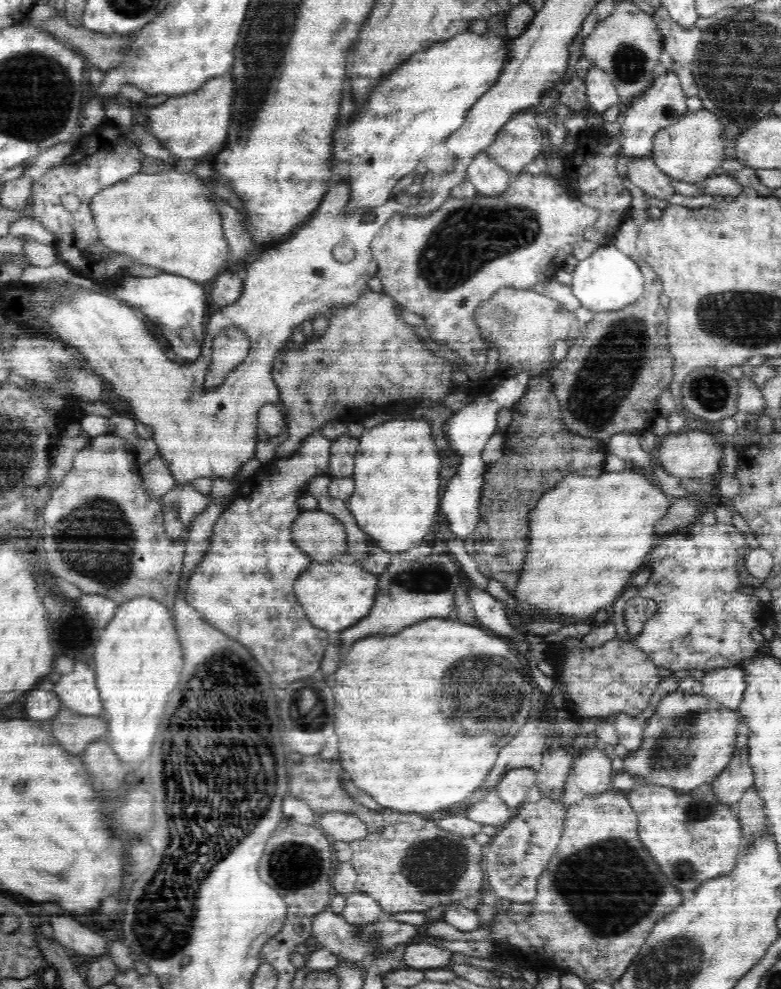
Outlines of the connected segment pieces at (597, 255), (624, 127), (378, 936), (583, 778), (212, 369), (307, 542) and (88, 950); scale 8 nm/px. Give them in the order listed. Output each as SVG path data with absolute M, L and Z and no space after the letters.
M612 243L599 246L592 254L578 261L572 275L572 292L582 306L594 312L610 313L635 303L644 292L645 280L640 267L633 258L622 254Z
M674 64L672 70L668 70L664 76L659 76L654 83L650 85L648 90L636 97L631 103L628 110L624 114L624 122L621 124L621 151L624 154L623 160L636 160L636 158L644 158L644 156L652 157L652 148L654 148L654 136L672 126L674 122L678 122L682 116L689 111L686 105L687 98L680 87L677 71L680 67Z
M324 910L312 918L312 935L322 944L323 948L338 956L342 961L364 966L370 955L384 952L384 950L385 952L393 951L400 944L408 944L410 940L416 938L418 933L416 926L390 920L390 915L383 910L377 921L358 926L348 923L340 913Z
M601 744L577 751L570 773L585 796L600 796L613 787L612 757L604 753Z
M236 326L223 329L213 340L211 363L207 370L209 384L217 387L251 350L249 338Z
M322 510L302 511L300 516L294 520L292 529L293 542L297 548L310 555L314 563L333 561L341 554L347 552L347 533L342 522L334 515Z
M72 914L50 918L56 941L73 954L97 957L107 954L110 944L108 940L76 921L75 918L68 918L68 916Z

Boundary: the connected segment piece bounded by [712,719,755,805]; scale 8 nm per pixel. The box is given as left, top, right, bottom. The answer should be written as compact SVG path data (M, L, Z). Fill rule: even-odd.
M740 719L734 756L729 765L712 782L717 801L724 805L740 802L745 791L753 786L755 781L752 767L749 765L748 736L750 729Z

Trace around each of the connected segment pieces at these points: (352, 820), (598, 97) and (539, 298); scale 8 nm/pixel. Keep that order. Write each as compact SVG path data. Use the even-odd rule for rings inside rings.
M345 812L323 813L319 815L317 825L332 841L342 840L352 844L368 834L368 827L362 819Z
M594 65L590 67L584 84L588 105L600 115L622 102L610 77Z
M504 287L497 290L480 308L473 313L473 320L482 333L483 340L489 346L495 346L499 352L499 365L506 374L516 376L519 372L528 371L530 376L542 374L554 366L552 347L556 340L571 340L576 338L581 331L580 323L570 310L563 308L556 300L540 295L530 289L514 289Z

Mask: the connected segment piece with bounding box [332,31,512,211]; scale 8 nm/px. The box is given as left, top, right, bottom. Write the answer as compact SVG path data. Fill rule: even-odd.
M464 32L458 34L438 46L430 46L430 50L414 54L406 64L402 64L396 72L390 73L390 78L384 78L380 86L370 96L370 102L362 110L357 110L349 118L348 126L338 126L334 138L334 152L332 152L333 170L339 162L346 162L350 166L348 176L340 180L350 183L350 200L346 209L356 207L380 206L390 196L394 185L402 178L413 175L421 167L420 158L429 145L438 144L458 130L464 122L470 107L486 94L487 90L498 81L505 63L509 60L509 42L511 37L502 37L492 32L473 34Z

